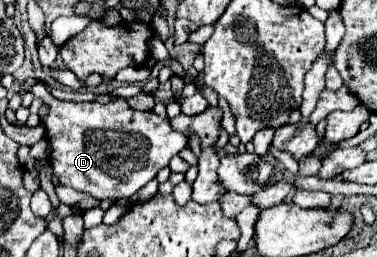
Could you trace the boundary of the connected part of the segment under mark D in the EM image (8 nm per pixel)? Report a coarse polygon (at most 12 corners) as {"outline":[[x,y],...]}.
{"outline":[[48,106],[50,164],[96,200],[136,194],[188,138],[156,112]]}

